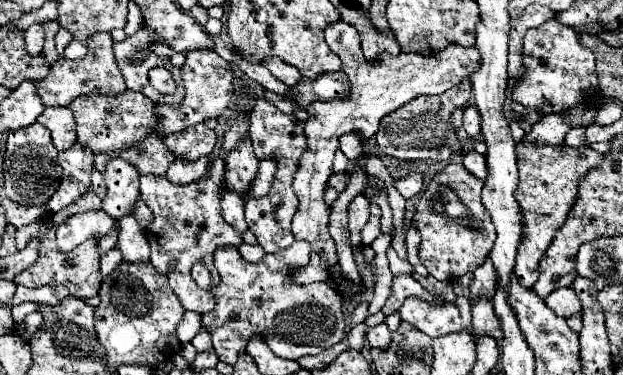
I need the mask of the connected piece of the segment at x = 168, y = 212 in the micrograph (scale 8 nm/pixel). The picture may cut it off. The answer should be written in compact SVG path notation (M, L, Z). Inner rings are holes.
M247 86L241 88L239 94L239 102L237 102L237 114L229 120L229 132L225 134L225 142L221 148L221 154L213 160L211 168L209 168L209 178L207 180L197 180L191 184L175 185L171 184L165 176L141 176L141 200L153 210L155 214L155 222L147 228L147 240L151 246L151 262L155 266L157 272L165 274L169 278L169 286L173 288L173 292L177 294L177 298L181 300L185 310L191 312L199 312L205 314L209 310L213 310L213 294L209 290L199 288L197 284L193 284L191 280L191 268L195 262L203 262L209 272L211 272L211 286L215 288L219 284L219 276L217 270L213 266L213 252L215 248L227 244L227 246L239 246L243 242L241 234L225 224L221 212L219 212L219 186L225 180L225 154L231 152L235 148L235 144L239 142L239 138L243 134L249 132L249 110L251 110L251 102L253 96L247 94ZM177 260L175 272L169 274L169 262Z

